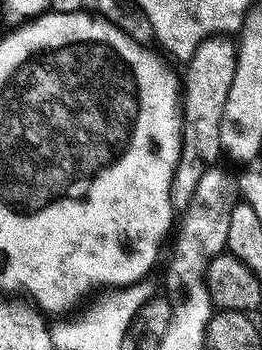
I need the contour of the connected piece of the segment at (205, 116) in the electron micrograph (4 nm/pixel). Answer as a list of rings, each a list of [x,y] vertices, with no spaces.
[[[226,36],[206,38],[199,44],[196,52],[185,63],[184,93],[182,99],[182,155],[176,164],[176,172],[170,189],[170,199],[175,211],[183,212],[200,184],[204,172],[219,165],[218,158],[223,157],[220,144],[220,122],[231,91],[232,78],[236,73],[238,47]]]

